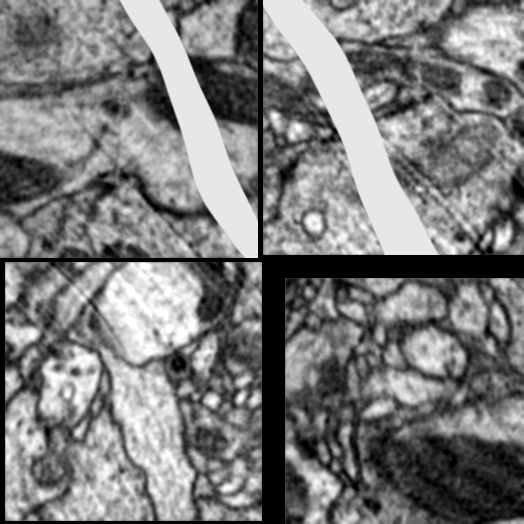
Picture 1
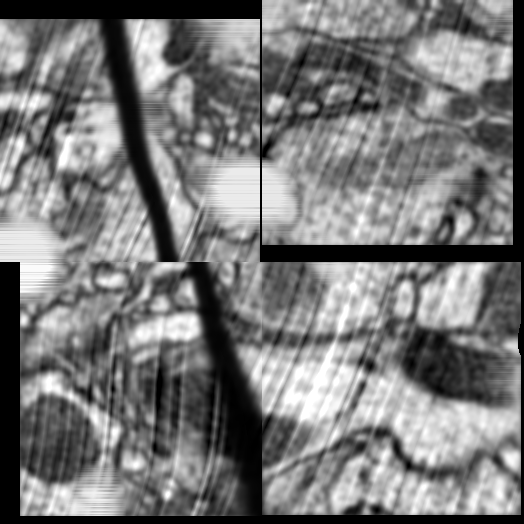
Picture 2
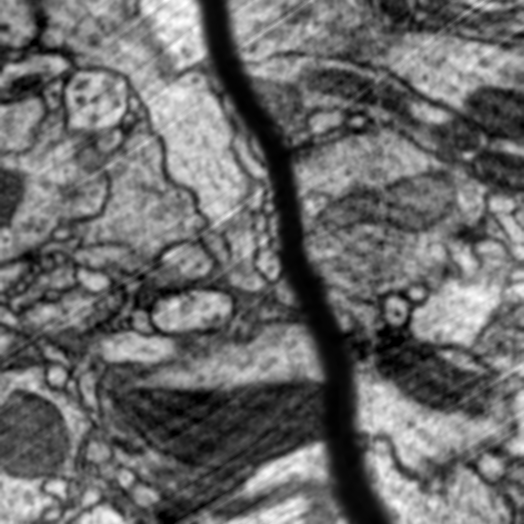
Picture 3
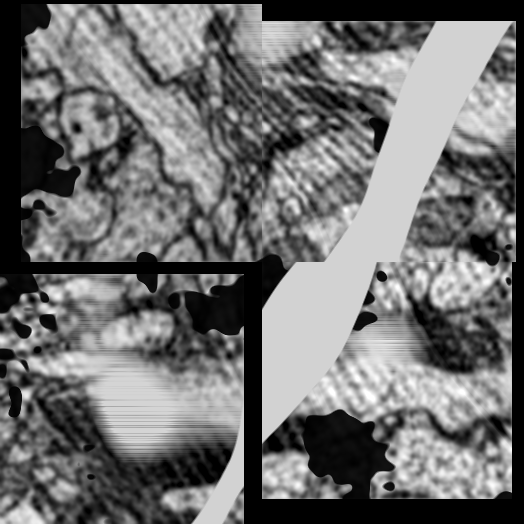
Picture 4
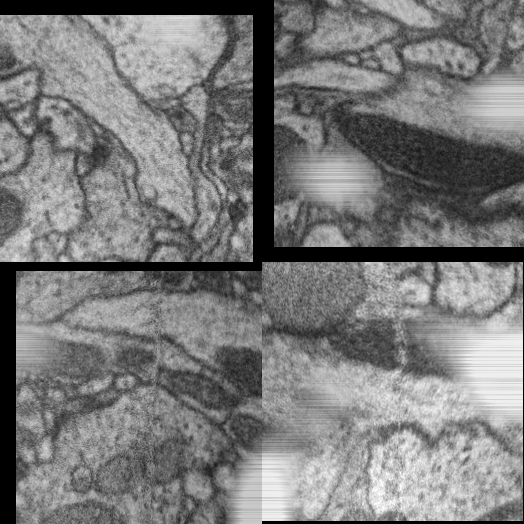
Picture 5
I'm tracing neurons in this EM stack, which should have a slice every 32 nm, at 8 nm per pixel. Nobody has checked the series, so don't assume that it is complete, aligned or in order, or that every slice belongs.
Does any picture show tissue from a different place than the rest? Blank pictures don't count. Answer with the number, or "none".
none

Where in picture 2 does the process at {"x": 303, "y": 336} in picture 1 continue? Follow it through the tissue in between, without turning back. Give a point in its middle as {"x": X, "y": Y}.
{"x": 79, "y": 330}

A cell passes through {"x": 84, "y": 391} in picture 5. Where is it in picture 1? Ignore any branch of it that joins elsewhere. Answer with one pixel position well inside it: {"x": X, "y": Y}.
{"x": 382, "y": 94}

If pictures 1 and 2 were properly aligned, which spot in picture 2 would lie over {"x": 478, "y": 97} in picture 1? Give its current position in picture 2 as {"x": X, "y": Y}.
{"x": 443, "y": 109}

